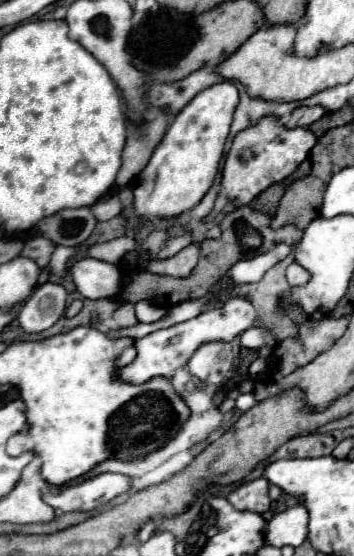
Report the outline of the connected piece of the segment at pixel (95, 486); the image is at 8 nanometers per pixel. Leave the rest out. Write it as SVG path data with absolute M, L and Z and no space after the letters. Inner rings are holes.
M102 473L98 477L86 479L82 483L72 483L62 487L62 493L48 493L44 495L44 501L62 511L92 511L98 507L104 507L106 503L114 501L120 495L126 495L132 489L132 479L118 473Z

